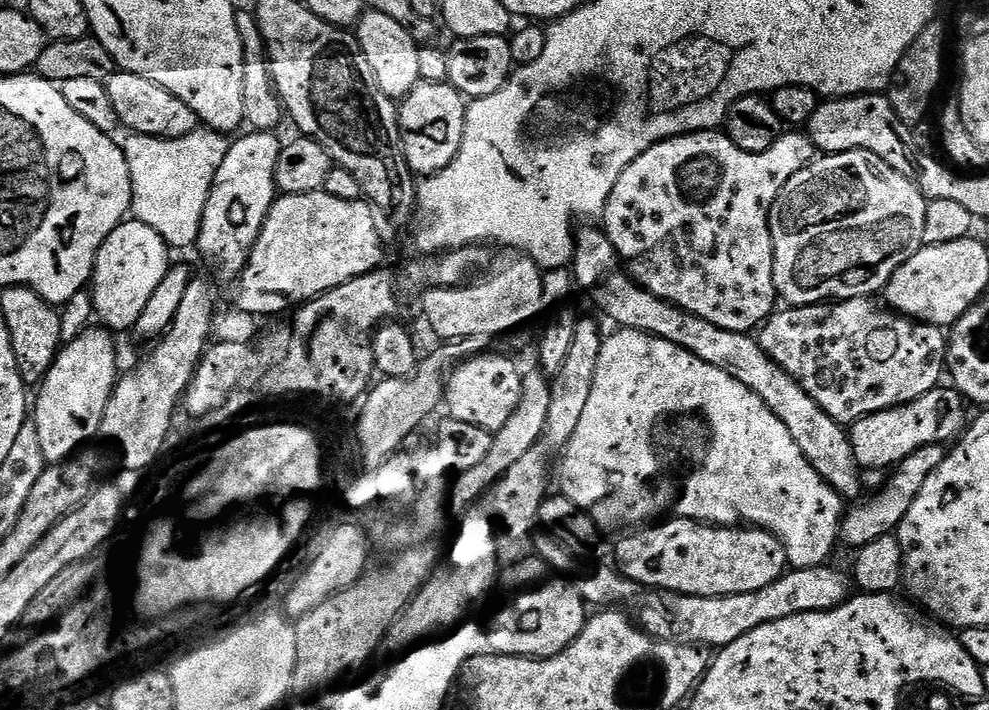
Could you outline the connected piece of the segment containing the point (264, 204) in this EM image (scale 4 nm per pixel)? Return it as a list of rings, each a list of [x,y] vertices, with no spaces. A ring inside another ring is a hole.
[[[255,130],[233,139],[228,145],[226,158],[218,166],[212,189],[208,191],[206,210],[202,214],[200,237],[195,247],[208,260],[216,260],[216,272],[224,280],[235,281],[248,265],[254,242],[266,222],[272,203],[278,199],[276,163],[280,157],[282,140],[275,131]]]

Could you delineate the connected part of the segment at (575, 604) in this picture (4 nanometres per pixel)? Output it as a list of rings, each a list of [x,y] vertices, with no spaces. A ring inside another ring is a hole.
[[[539,558],[524,560],[516,568],[516,584],[520,589],[501,606],[487,629],[486,640],[493,653],[518,656],[529,660],[550,660],[573,647],[586,627],[586,605],[575,587],[552,578],[545,584],[546,565]]]

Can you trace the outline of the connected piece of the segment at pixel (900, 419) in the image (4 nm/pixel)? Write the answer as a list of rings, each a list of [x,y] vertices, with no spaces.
[[[938,386],[914,402],[888,408],[885,412],[875,412],[873,416],[867,416],[860,423],[851,425],[850,439],[857,465],[861,469],[892,470],[908,456],[931,444],[944,446],[947,445],[947,440],[955,441],[969,427],[969,405],[966,403],[966,397],[955,386],[944,387]]]

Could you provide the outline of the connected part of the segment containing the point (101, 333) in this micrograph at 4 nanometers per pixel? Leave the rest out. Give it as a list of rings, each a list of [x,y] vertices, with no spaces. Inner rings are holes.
[[[88,327],[76,340],[61,347],[50,370],[41,380],[32,406],[32,419],[47,463],[67,460],[95,439],[106,403],[118,379],[118,356],[113,339],[115,337],[109,329]]]

